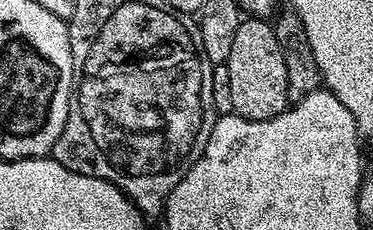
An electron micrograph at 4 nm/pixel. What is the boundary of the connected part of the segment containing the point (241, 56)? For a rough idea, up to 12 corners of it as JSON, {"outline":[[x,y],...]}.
{"outline":[[240,19],[226,65],[234,115],[287,111],[285,58],[266,19]]}

